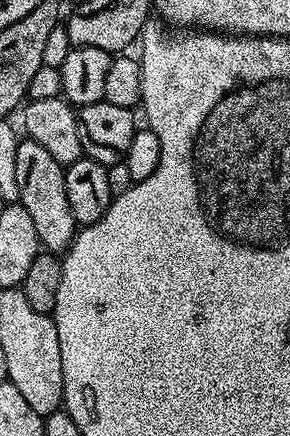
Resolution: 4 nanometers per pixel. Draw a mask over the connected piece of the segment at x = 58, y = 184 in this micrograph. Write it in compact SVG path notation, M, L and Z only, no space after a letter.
M29 137L19 138L16 145L16 185L18 186L17 202L32 217L36 224L39 244L47 252L65 253L76 234L76 224L72 217L72 208L68 205L68 189L64 189L66 176L64 164L50 156L48 149L40 141Z

